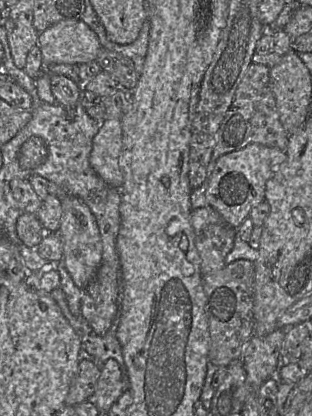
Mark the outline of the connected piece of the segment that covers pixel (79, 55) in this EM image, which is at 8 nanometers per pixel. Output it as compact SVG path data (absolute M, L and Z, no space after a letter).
M81 19L77 21L61 21L47 28L38 35L42 54L42 69L56 64L84 64L96 61L101 50L97 34Z

